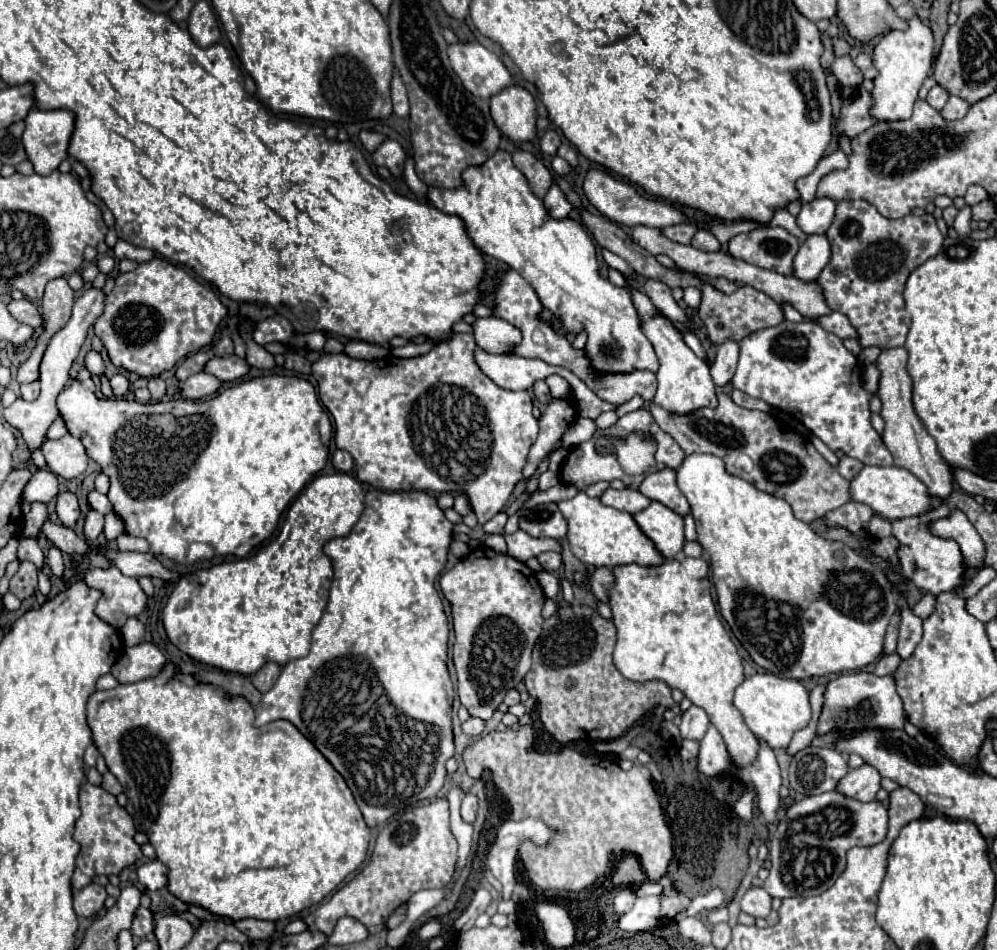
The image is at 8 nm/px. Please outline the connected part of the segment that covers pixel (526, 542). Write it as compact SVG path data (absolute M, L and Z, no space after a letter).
M517 530L511 536L505 536L505 542L507 542L507 554L513 556L515 560L521 560L521 562L527 562L529 558L535 558L541 552L547 552L547 550L561 552L559 540L533 538L533 536L529 536L527 532L521 532L521 530Z

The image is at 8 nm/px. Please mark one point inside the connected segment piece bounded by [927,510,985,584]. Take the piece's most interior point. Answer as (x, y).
(956, 526)

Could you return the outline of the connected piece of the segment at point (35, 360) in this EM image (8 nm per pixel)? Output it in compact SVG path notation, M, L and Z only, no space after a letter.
M35 346L31 358L19 366L19 370L17 370L19 384L29 384L29 382L39 380L39 364L41 364L43 352L45 352L45 346Z

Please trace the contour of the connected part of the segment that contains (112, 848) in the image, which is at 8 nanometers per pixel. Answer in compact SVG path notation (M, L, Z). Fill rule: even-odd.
M85 782L79 790L79 806L81 806L81 818L77 820L75 824L75 834L73 834L73 840L79 842L81 850L79 850L79 856L77 856L77 862L75 862L75 874L73 874L73 888L83 888L85 884L89 884L89 880L97 874L119 874L123 868L131 866L135 860L139 860L143 854L141 854L141 846L133 840L135 836L135 824L133 824L133 818L131 814L117 804L117 798L109 792L105 792L101 786L93 786L89 782ZM77 870L87 878L85 884L77 882Z

